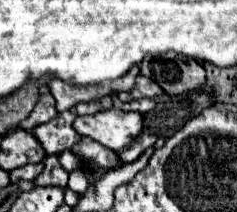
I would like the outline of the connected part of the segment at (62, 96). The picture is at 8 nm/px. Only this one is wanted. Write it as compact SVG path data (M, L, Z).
M134 66L130 70L130 74L126 74L124 78L120 78L116 82L108 82L108 84L98 84L98 86L70 86L70 84L54 78L50 82L50 90L52 90L52 96L56 98L58 112L64 112L64 110L74 108L80 102L102 100L104 96L118 94L118 92L130 92L136 84L138 74L140 74L140 70L138 70L138 66Z

